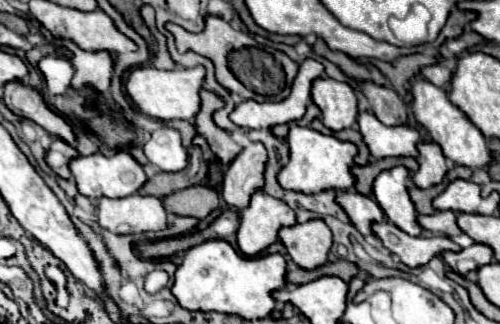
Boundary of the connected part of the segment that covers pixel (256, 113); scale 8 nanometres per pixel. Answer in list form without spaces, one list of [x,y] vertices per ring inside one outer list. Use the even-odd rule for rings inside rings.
[[[306,59],[300,65],[300,71],[294,79],[292,93],[280,103],[258,103],[258,101],[242,101],[232,113],[230,119],[238,127],[244,129],[266,129],[280,123],[290,123],[302,119],[306,105],[310,101],[312,81],[322,77],[324,65],[316,59]]]

